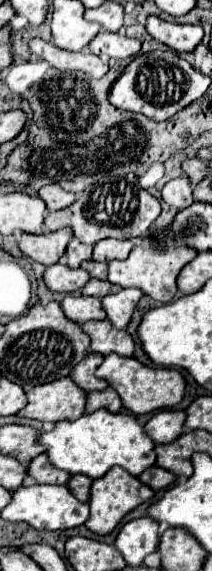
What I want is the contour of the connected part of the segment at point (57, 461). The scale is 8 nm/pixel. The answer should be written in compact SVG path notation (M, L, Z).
M100 409L96 413L82 415L76 421L60 421L50 433L42 433L40 443L46 447L46 455L52 465L72 475L80 473L92 479L104 477L114 465L124 467L128 473L138 477L156 463L154 441L150 441L136 417L128 413L108 413Z

